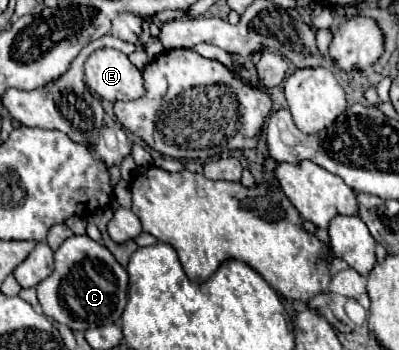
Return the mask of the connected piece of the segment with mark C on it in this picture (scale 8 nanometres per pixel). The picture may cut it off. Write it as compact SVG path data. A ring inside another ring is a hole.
M74 235L54 251L54 259L54 273L36 287L38 301L48 317L58 323L66 323L74 331L86 331L94 325L116 321L122 315L126 305L128 273L102 243L92 241L88 235ZM42 295L56 297L42 299Z

